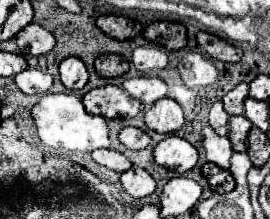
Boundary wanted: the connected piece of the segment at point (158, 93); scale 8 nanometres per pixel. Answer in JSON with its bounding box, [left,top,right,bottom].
[121,76,167,106]

